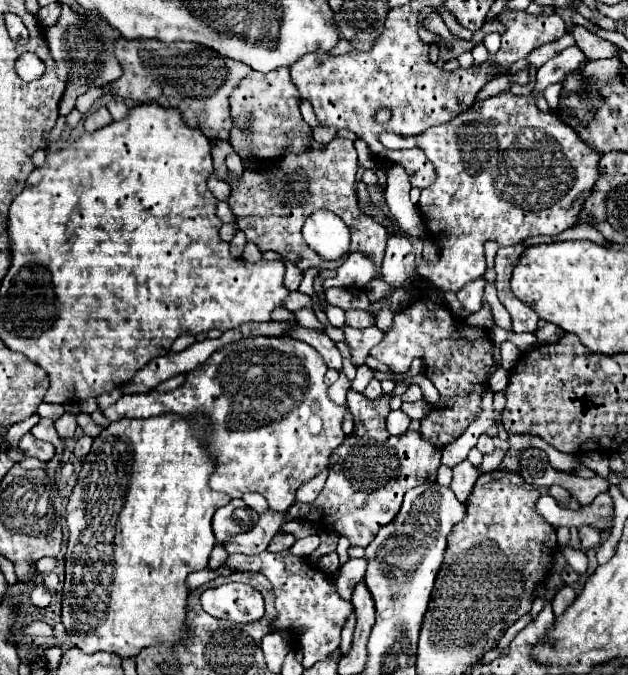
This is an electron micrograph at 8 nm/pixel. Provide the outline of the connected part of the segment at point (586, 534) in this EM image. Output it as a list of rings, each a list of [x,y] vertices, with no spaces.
[[[582,525],[580,527],[580,541],[582,541],[582,547],[586,547],[586,549],[598,547],[600,545],[600,531],[592,529],[590,525]]]

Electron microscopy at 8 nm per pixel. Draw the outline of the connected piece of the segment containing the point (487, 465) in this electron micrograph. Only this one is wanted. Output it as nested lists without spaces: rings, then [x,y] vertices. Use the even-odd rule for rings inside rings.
[[[494,449],[492,453],[484,455],[484,461],[480,465],[480,473],[488,473],[488,471],[496,471],[498,465],[502,463],[502,459],[506,457],[506,451],[504,449]]]

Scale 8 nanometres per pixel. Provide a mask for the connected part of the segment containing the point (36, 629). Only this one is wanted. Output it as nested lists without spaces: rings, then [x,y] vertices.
[[[40,621],[33,622],[27,627],[21,627],[19,631],[30,636],[54,637],[54,628]]]

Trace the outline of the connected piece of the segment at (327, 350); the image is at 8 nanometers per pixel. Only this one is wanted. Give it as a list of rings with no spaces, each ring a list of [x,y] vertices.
[[[298,325],[296,329],[290,329],[286,335],[292,337],[292,339],[298,339],[298,341],[304,341],[304,343],[312,345],[326,359],[328,367],[338,369],[338,371],[342,369],[342,355],[336,349],[334,341],[324,331],[314,331],[314,329],[306,329],[306,327]]]

